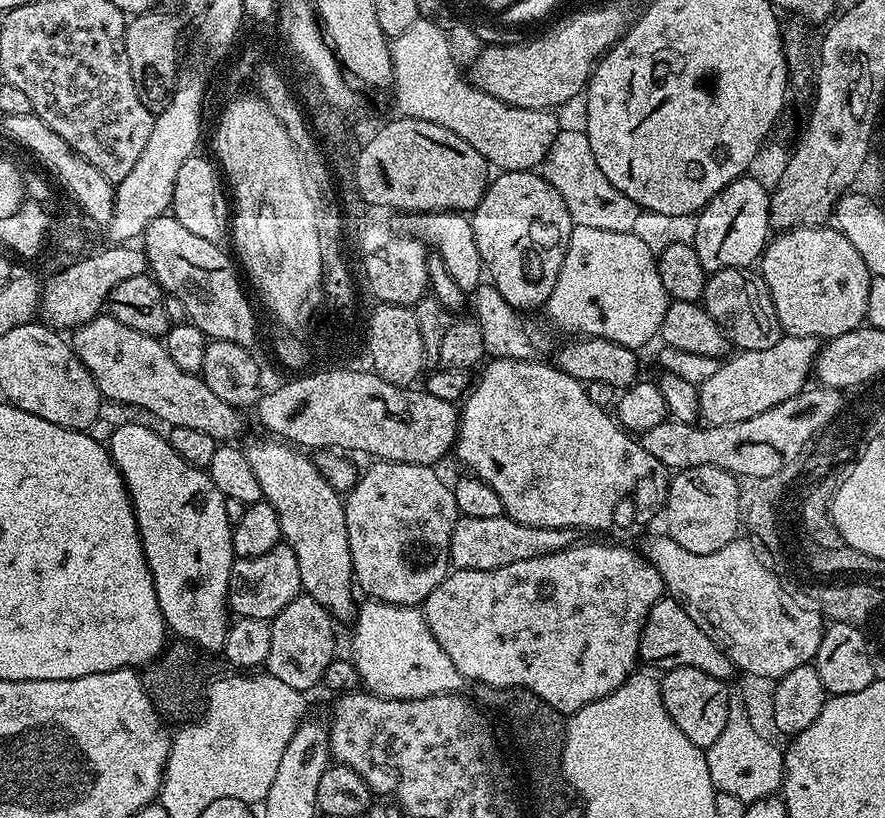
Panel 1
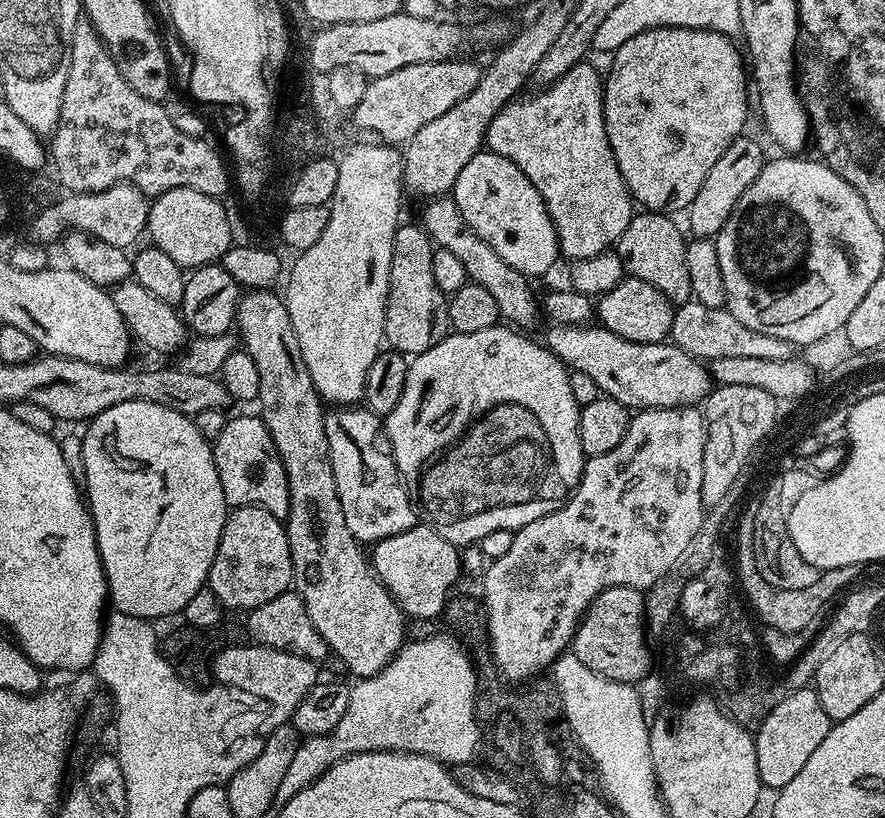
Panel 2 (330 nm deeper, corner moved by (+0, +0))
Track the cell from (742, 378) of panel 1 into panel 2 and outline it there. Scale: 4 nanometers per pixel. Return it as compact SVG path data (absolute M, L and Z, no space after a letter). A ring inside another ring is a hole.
M552 324L549 332L542 337L544 347L549 348L571 371L588 375L603 395L622 402L629 410L646 408L687 408L696 406L712 391L712 373L701 361L695 360L686 350L671 342L643 344L630 342L602 326L581 326L579 324Z

